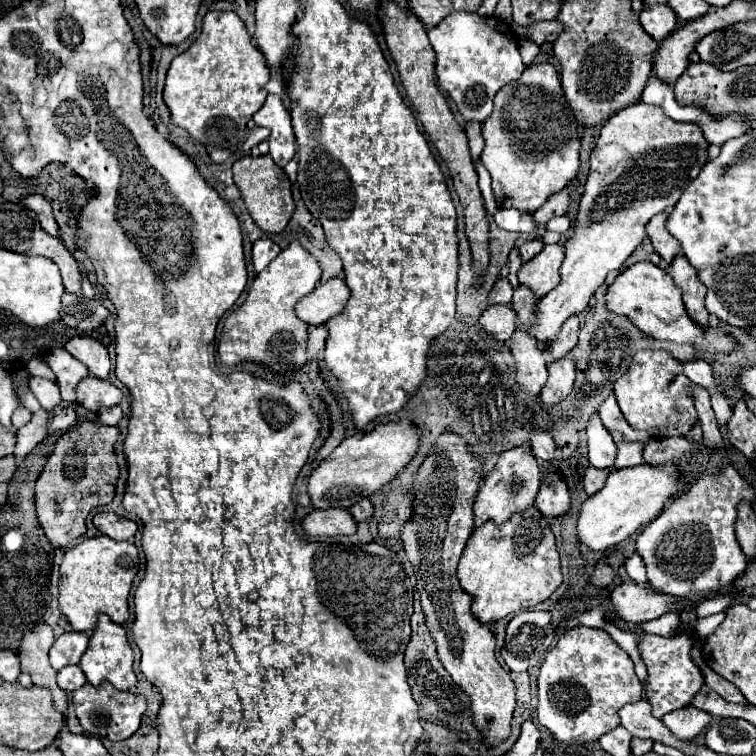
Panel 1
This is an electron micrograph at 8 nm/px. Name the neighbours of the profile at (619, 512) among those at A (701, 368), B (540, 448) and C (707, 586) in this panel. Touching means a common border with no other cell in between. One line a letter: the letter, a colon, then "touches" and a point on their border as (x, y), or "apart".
A: apart
B: apart
C: touches (664, 508)

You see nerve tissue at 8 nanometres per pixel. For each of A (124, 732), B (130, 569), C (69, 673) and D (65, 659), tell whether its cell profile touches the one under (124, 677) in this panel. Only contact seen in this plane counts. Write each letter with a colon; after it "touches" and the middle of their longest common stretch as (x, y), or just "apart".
A: touches (110, 684)
B: touches (110, 620)
C: touches (83, 672)
D: touches (85, 650)

